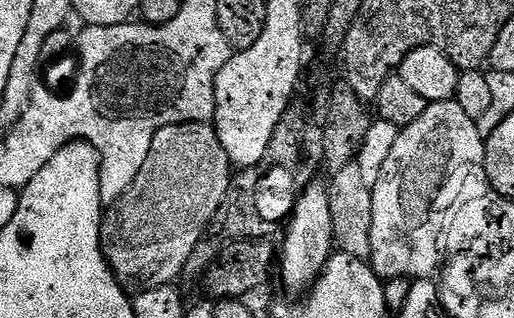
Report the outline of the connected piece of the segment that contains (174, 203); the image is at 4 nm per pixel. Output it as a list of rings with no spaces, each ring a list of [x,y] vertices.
[[[186,122],[168,124],[167,127],[160,128],[154,136],[150,137],[149,144],[151,144],[151,149],[149,149],[148,152],[146,149],[145,155],[142,157],[141,163],[134,173],[131,185],[124,190],[122,196],[118,197],[118,199],[106,209],[103,217],[103,229],[101,230],[103,257],[105,257],[107,263],[111,265],[111,269],[114,270],[115,276],[118,278],[120,284],[135,294],[147,292],[151,288],[165,288],[174,285],[176,283],[174,280],[177,278],[180,279],[180,277],[183,276],[184,266],[189,262],[189,258],[193,254],[195,247],[205,239],[207,227],[213,222],[217,210],[221,210],[221,206],[227,203],[229,197],[232,195],[231,172],[233,173],[233,165],[229,154],[225,154],[225,146],[221,142],[221,138],[217,138],[215,129],[210,123],[203,125],[186,124]]]

